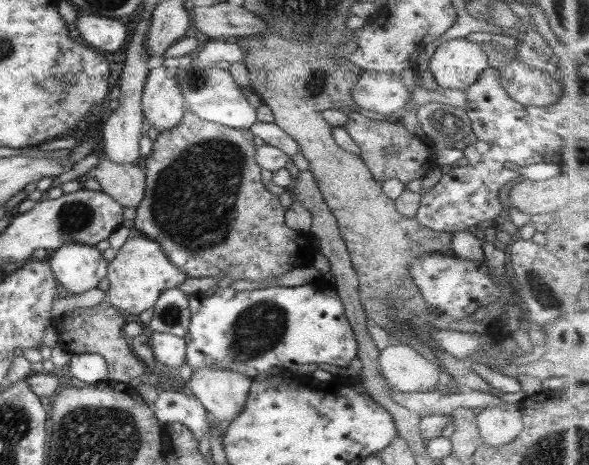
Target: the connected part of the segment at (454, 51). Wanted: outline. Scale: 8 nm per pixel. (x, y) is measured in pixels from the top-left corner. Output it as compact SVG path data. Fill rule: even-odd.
M454 38L436 45L428 68L438 87L465 91L488 68L488 57L479 43Z

